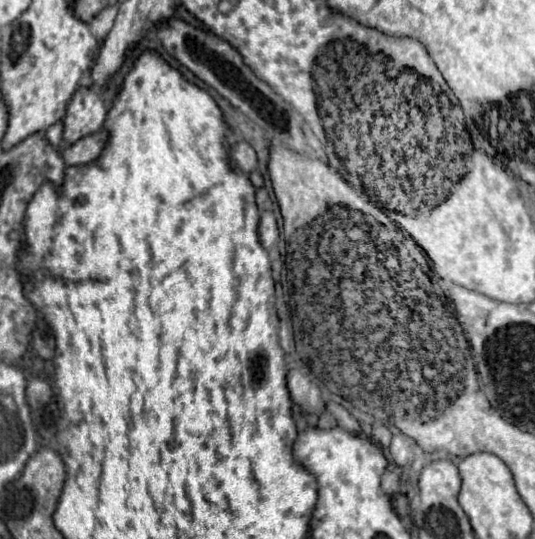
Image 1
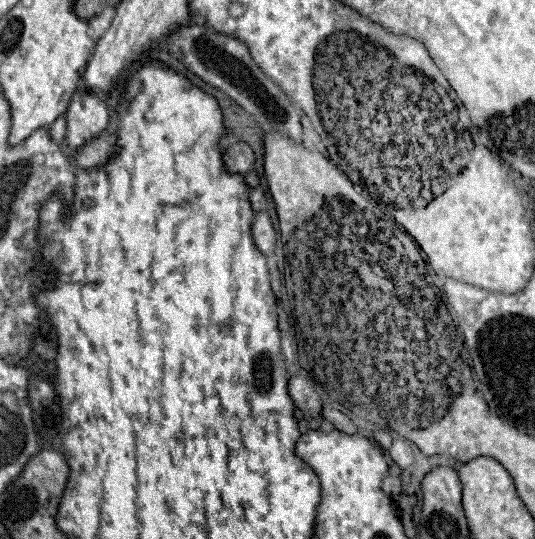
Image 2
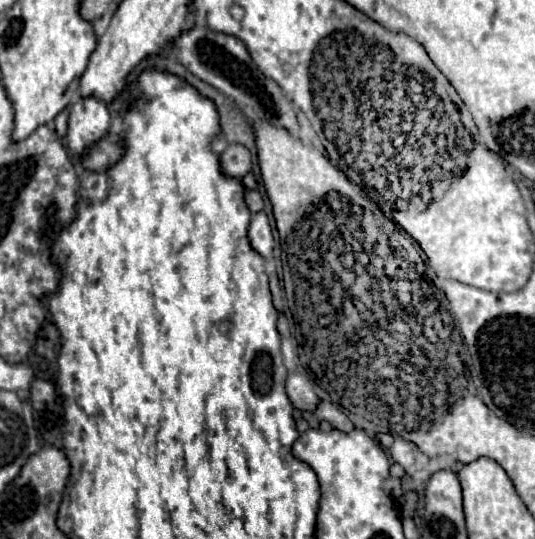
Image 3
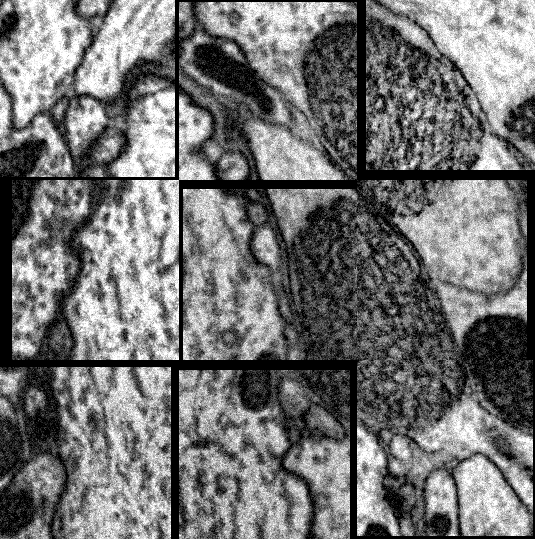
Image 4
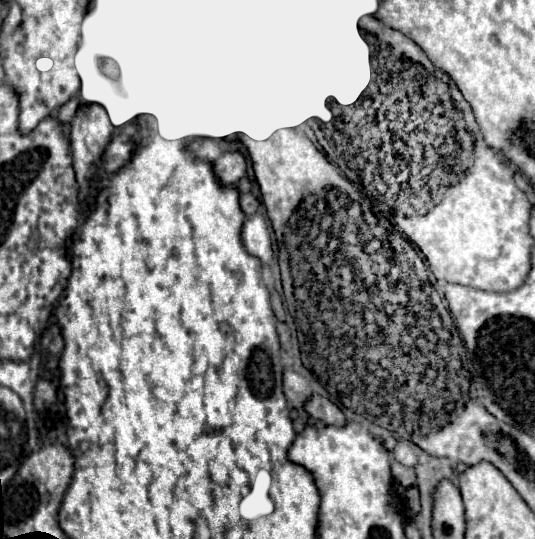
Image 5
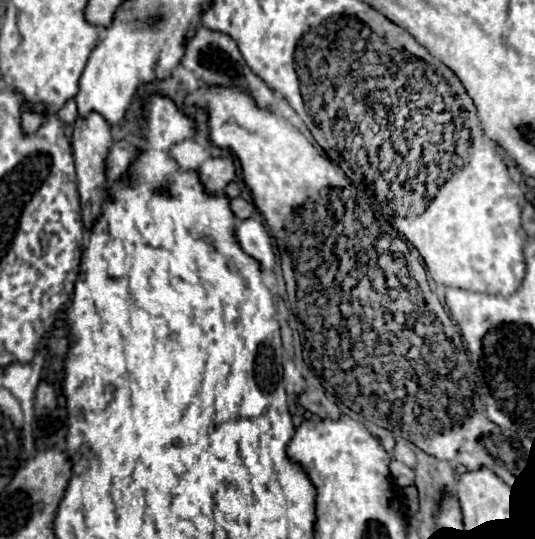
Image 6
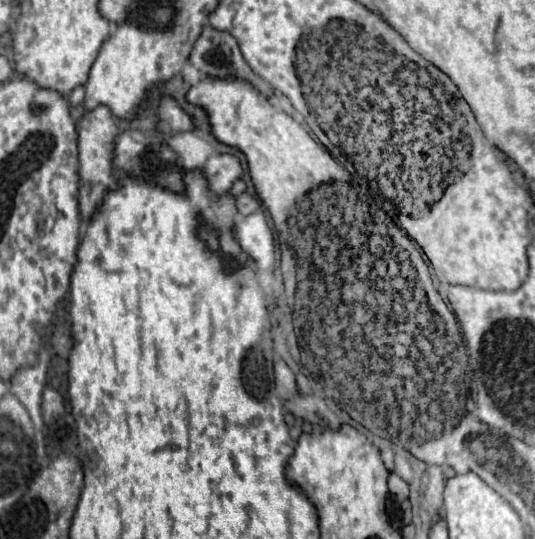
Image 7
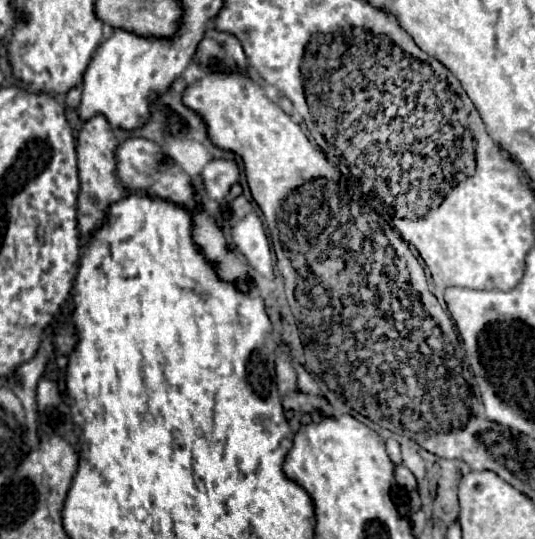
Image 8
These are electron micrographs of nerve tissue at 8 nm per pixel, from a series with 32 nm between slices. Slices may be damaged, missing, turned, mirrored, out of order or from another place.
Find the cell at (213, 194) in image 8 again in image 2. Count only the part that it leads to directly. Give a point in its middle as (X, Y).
(238, 160)

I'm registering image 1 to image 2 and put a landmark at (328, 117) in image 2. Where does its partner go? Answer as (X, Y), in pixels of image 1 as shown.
(327, 123)

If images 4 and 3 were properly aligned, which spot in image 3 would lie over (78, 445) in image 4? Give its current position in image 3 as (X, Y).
(85, 437)

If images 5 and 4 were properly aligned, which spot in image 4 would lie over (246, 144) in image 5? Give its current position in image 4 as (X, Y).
(246, 148)

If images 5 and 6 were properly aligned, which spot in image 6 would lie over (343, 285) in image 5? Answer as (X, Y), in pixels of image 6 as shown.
(343, 288)

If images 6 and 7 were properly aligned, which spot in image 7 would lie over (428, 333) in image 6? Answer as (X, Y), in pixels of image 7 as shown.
(430, 328)

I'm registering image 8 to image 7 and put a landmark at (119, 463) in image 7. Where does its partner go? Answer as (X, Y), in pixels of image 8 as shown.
(116, 455)

